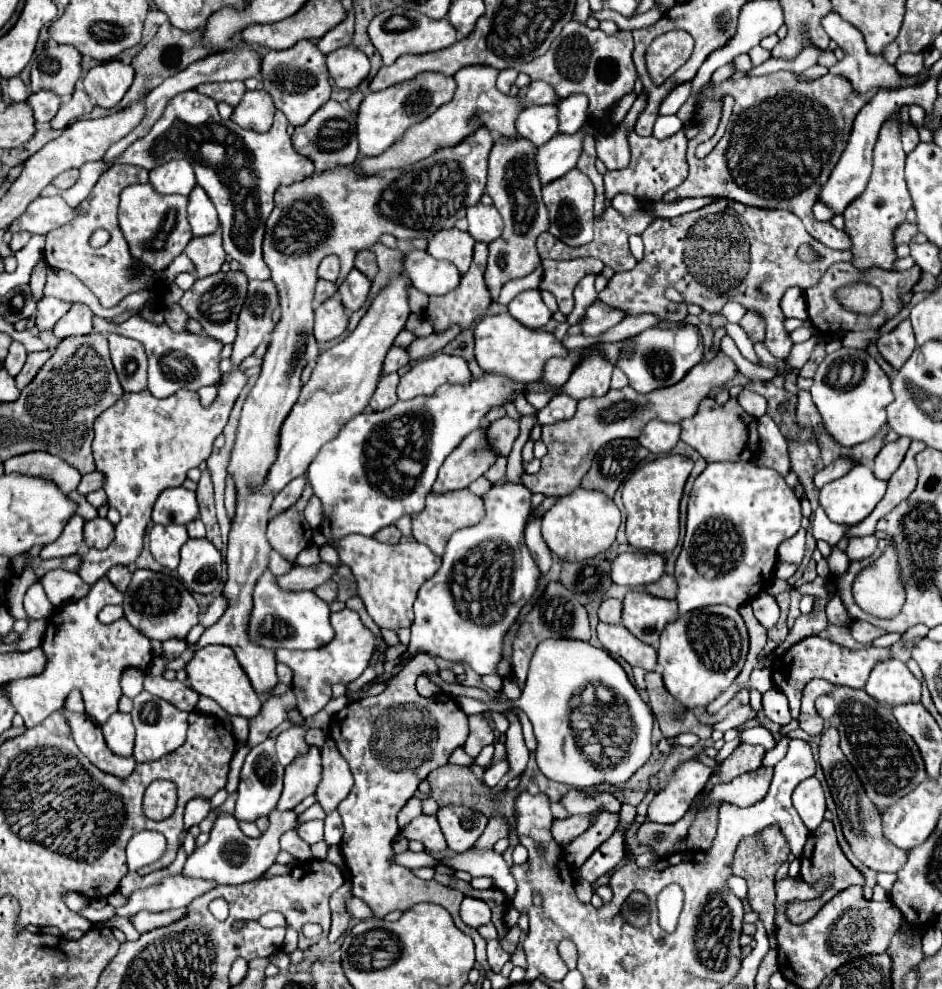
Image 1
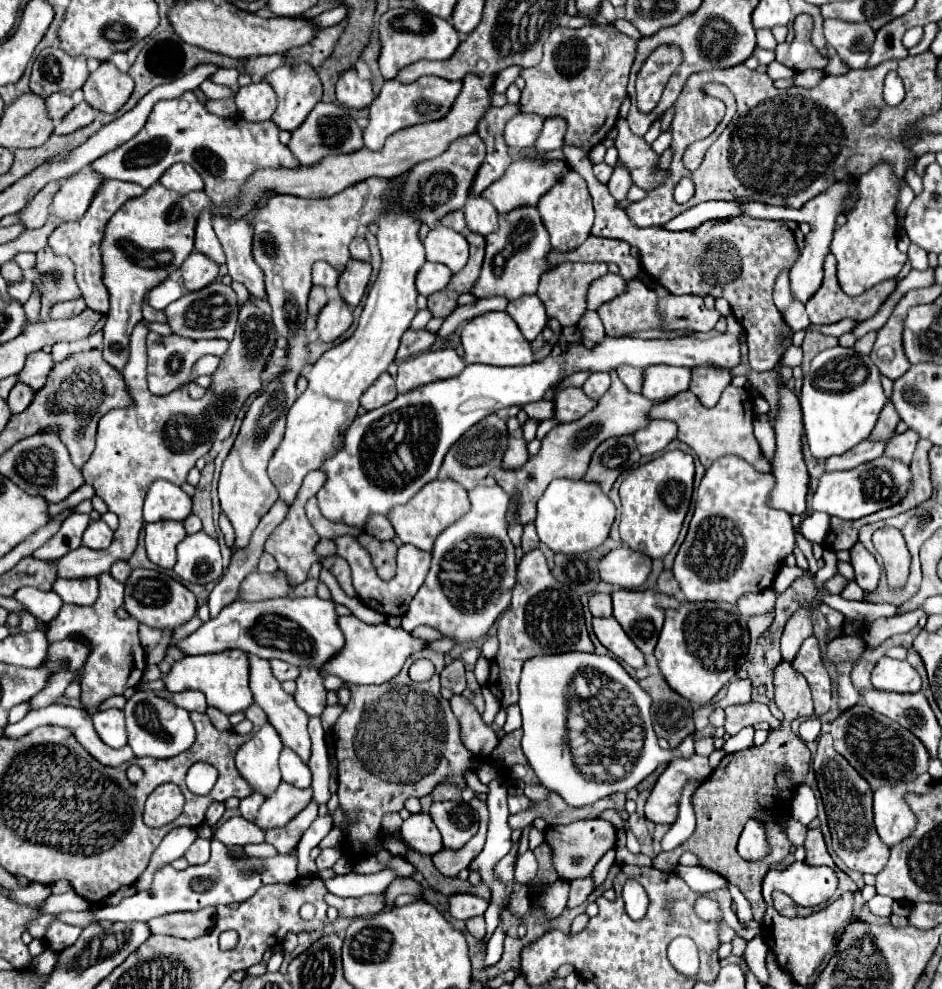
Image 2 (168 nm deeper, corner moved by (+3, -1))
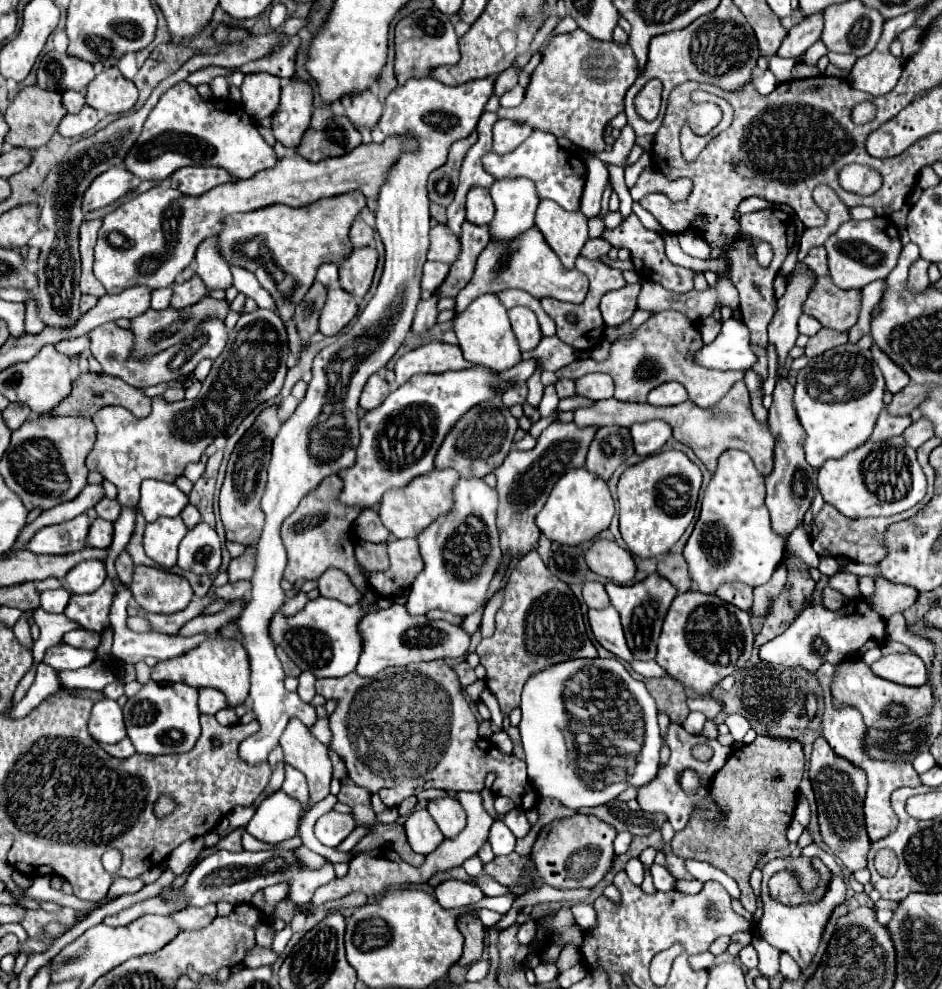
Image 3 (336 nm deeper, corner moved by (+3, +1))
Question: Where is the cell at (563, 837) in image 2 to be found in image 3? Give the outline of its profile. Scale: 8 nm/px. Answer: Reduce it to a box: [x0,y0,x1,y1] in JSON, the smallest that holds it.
[532,815,616,889]

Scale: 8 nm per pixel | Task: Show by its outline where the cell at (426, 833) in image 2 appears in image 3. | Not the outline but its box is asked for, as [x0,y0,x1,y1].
[404,809,444,855]

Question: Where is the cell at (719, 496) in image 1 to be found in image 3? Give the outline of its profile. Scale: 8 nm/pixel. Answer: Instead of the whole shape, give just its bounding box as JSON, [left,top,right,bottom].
[684,451,784,593]

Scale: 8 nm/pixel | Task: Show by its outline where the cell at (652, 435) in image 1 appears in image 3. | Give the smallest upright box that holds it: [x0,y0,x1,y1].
[630,419,672,457]

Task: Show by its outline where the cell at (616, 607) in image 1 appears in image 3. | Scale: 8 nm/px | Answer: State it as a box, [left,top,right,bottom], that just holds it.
[582,581,610,609]

